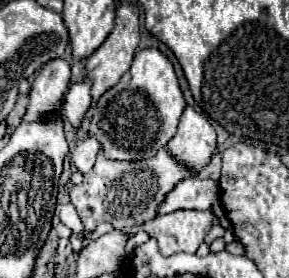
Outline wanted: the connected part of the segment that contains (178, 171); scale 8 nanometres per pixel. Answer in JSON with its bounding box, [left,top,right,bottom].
[71,149,189,231]

